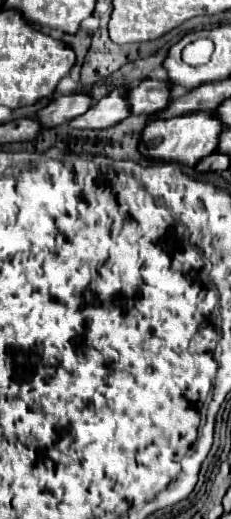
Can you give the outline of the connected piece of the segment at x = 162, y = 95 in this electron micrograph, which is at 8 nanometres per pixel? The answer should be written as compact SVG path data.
M145 79L127 95L133 115L157 115L157 111L163 111L167 103L171 103L171 87L167 87L165 81Z

